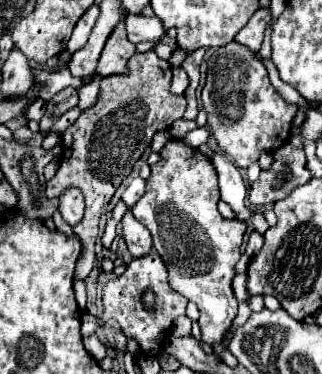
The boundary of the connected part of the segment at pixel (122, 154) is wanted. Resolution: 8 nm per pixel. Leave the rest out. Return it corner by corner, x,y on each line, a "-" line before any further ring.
155,51
135,53
127,61
125,75
103,77
97,103
85,109
79,119
61,135
63,159
57,175
47,181
47,197
59,197
69,187
81,189
85,197
85,217
77,227
73,227
83,245
75,269
77,279
85,279
93,269
99,219
103,213
107,213
107,205
117,187
133,171
133,165
141,159
141,155
151,147
153,135
161,129
169,129
171,123
181,119
185,113
185,97
169,91
171,77
171,65

